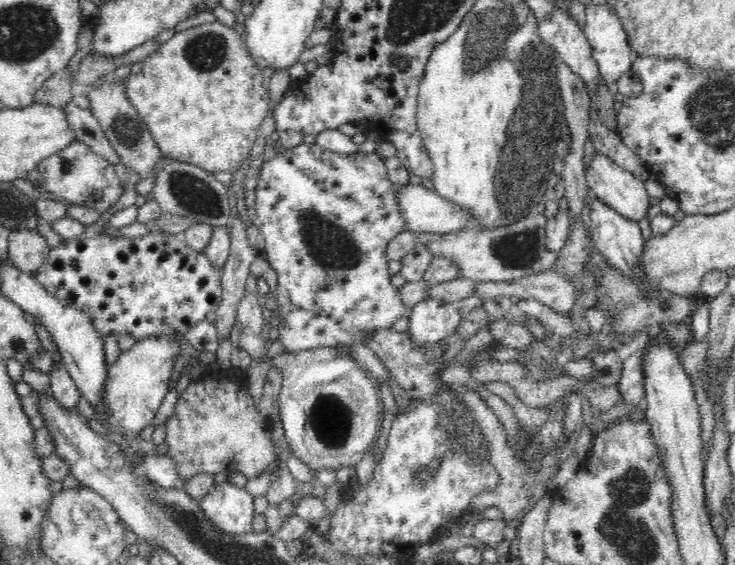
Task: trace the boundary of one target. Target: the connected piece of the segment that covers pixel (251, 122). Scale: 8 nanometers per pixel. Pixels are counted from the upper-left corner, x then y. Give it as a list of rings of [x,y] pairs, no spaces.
[[[215,21],[176,32],[158,51],[130,66],[129,75],[122,79],[126,96],[150,130],[164,158],[193,164],[211,173],[229,174],[248,160],[260,126],[270,112],[270,95],[264,88],[262,69],[250,55],[239,29]]]

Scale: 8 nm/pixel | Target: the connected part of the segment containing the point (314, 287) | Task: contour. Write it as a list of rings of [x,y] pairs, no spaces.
[[[316,143],[298,144],[294,148],[286,147],[283,153],[270,154],[260,163],[260,180],[256,186],[254,211],[256,216],[252,219],[252,223],[259,228],[265,240],[265,249],[263,256],[269,261],[271,269],[277,273],[277,303],[279,312],[279,340],[283,343],[286,352],[298,352],[305,350],[314,350],[314,348],[337,348],[340,344],[364,343],[368,336],[373,336],[374,332],[378,332],[380,328],[388,328],[398,322],[402,316],[408,318],[411,308],[402,303],[398,289],[392,285],[390,279],[390,271],[388,271],[389,259],[387,258],[388,243],[396,238],[400,232],[406,231],[406,219],[404,215],[398,211],[398,199],[396,199],[397,186],[390,180],[386,170],[386,163],[371,152],[363,154],[362,151],[350,156],[342,156],[335,152],[330,152]]]

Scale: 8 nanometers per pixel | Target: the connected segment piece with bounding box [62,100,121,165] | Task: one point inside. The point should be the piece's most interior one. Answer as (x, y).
(86, 127)

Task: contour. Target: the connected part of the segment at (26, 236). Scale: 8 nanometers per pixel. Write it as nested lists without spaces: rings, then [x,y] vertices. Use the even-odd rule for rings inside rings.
[[[12,230],[8,238],[8,254],[14,267],[30,275],[40,273],[50,254],[46,239],[31,230]]]

